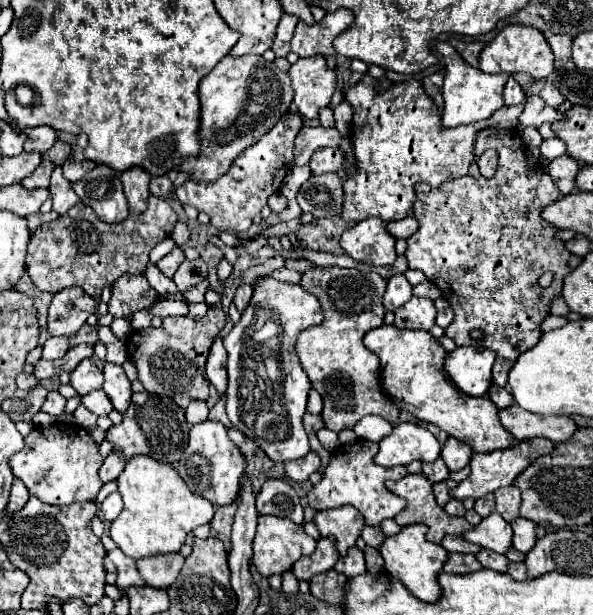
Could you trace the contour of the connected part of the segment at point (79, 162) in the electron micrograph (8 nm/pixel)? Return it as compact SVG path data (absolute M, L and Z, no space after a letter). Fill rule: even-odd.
M80 135L78 137L78 145L76 145L76 151L70 159L66 159L66 163L62 165L62 171L64 171L64 177L70 181L70 183L76 183L80 181L88 171L92 171L96 167L96 163L88 161L82 157L82 151L86 147L86 135Z

